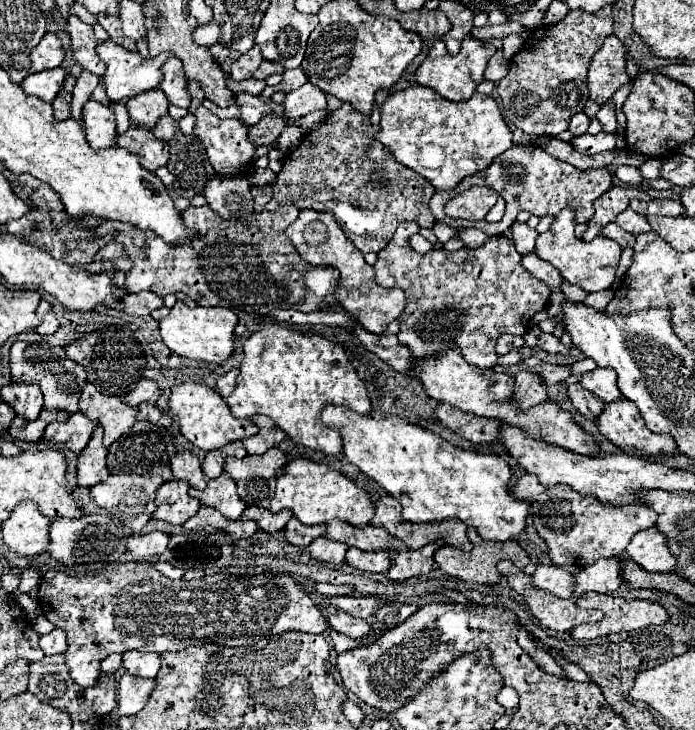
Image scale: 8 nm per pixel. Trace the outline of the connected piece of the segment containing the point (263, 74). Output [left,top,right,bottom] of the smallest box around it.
[254,61,284,79]

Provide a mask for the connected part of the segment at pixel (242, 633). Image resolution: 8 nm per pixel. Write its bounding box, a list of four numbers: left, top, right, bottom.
[38,563,332,687]

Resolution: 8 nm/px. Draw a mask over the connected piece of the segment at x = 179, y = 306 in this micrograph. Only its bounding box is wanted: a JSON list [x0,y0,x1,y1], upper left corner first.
[160,301,238,363]

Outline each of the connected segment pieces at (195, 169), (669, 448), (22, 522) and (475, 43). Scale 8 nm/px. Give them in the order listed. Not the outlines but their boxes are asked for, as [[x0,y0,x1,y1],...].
[[168,131,216,195],[596,397,676,455],[2,501,50,557],[416,35,496,101]]

